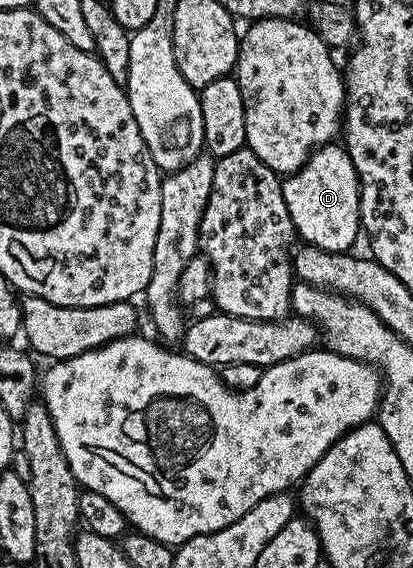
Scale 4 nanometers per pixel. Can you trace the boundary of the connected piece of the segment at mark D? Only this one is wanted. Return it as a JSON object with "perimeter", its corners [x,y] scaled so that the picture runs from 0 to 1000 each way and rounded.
{"perimeter":[[[828,255],[775,259],[743,280],[743,289],[683,317],[690,361],[700,361],[700,382],[714,398],[714,412],[736,430],[789,442],[847,444],[860,419],[872,419],[869,398],[869,306],[855,298],[855,283]]]}

